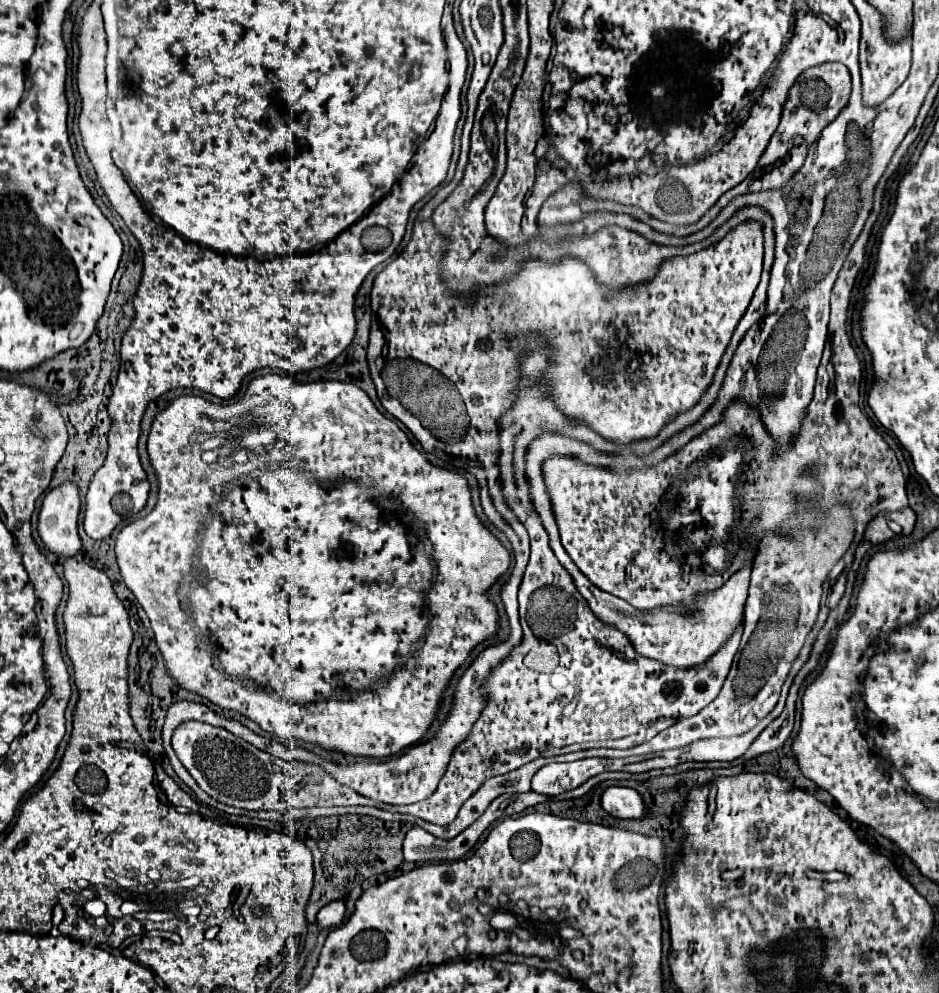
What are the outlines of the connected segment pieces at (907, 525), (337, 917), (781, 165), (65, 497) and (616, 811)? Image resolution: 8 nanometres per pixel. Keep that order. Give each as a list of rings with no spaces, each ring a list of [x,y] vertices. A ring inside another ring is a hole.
[[[913,509],[897,511],[897,523],[903,527],[905,535],[911,535],[911,533],[913,533],[913,529],[915,529],[915,521],[917,521],[917,515],[913,513]]]
[[[337,899],[335,903],[329,903],[327,907],[323,907],[319,913],[317,913],[317,923],[319,927],[335,927],[335,925],[341,925],[343,917],[345,917],[345,901],[343,899]]]
[[[823,63],[817,67],[807,69],[799,75],[795,85],[791,87],[787,95],[787,103],[783,107],[781,123],[771,137],[769,147],[765,149],[763,157],[759,159],[755,171],[737,187],[743,193],[759,193],[759,191],[779,191],[779,187],[785,187],[791,183],[791,175],[803,167],[809,147],[819,139],[823,127],[833,123],[845,107],[845,77],[849,75],[849,69],[843,63]]]
[[[63,483],[51,489],[43,499],[39,537],[57,557],[75,557],[81,551],[81,539],[77,533],[79,507],[81,499],[75,483]]]
[[[609,787],[601,795],[601,807],[619,819],[643,819],[651,815],[651,809],[645,805],[643,797],[629,787]]]

